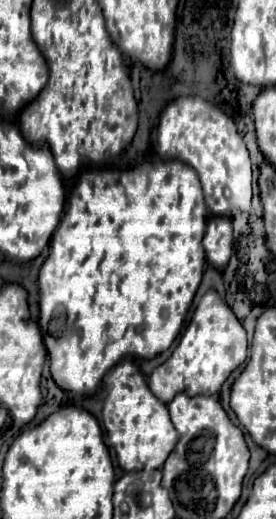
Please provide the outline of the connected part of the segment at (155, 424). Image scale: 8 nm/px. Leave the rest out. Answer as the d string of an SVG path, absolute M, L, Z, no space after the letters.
M122 359L114 365L104 377L104 407L102 407L102 423L106 429L106 437L116 451L118 463L124 471L136 469L158 469L164 465L172 447L176 445L176 429L172 427L168 407L162 403L146 383L146 377L138 369L134 361Z

